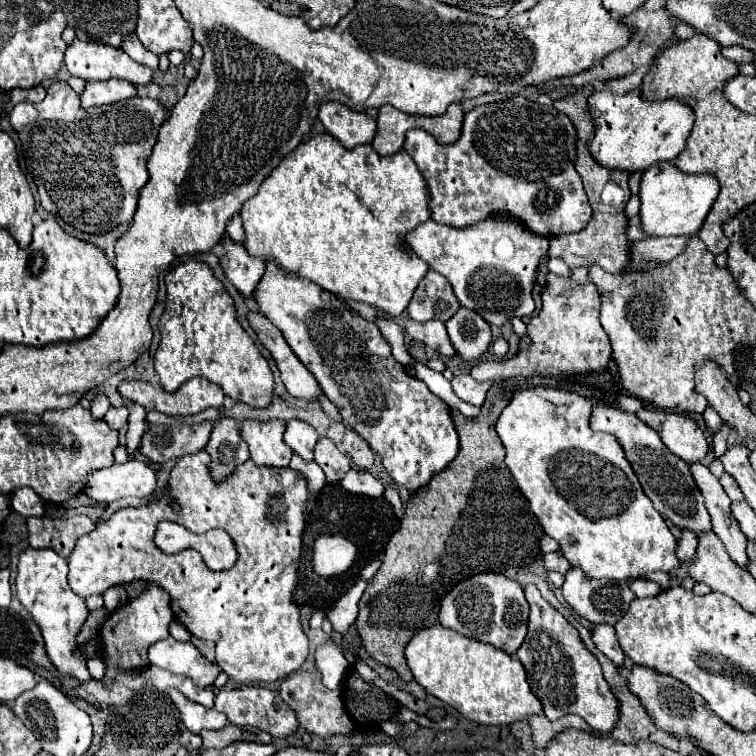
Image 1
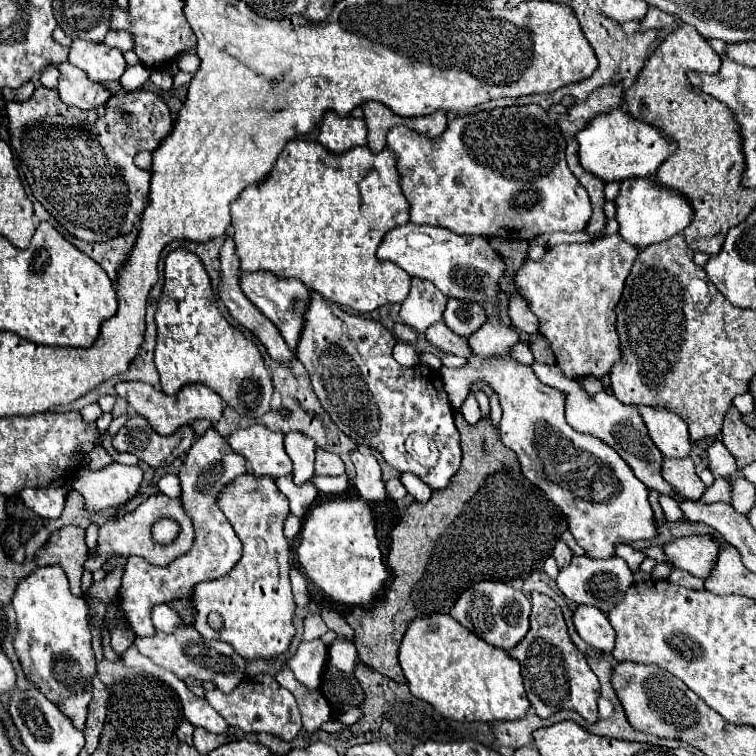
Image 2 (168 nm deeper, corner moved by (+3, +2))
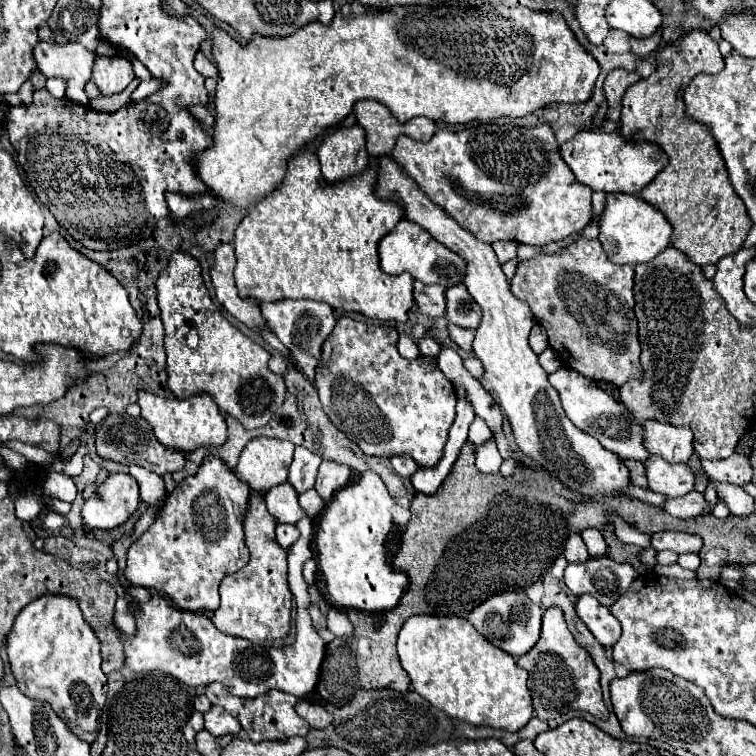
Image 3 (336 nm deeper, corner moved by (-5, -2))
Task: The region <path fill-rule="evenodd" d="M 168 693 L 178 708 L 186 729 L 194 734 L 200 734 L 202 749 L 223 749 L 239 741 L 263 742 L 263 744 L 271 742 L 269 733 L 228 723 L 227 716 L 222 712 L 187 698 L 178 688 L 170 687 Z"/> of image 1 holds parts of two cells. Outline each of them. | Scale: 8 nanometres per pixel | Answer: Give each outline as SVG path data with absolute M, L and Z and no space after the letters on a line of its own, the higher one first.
M170 687L168 693L180 712L183 725L194 734L200 734L202 730L219 730L228 724L227 716L222 712L187 698L178 688Z
M228 723L219 730L202 730L200 732L202 739L202 749L223 749L233 744L233 742L271 742L269 733L260 732L257 729L248 727L239 727Z

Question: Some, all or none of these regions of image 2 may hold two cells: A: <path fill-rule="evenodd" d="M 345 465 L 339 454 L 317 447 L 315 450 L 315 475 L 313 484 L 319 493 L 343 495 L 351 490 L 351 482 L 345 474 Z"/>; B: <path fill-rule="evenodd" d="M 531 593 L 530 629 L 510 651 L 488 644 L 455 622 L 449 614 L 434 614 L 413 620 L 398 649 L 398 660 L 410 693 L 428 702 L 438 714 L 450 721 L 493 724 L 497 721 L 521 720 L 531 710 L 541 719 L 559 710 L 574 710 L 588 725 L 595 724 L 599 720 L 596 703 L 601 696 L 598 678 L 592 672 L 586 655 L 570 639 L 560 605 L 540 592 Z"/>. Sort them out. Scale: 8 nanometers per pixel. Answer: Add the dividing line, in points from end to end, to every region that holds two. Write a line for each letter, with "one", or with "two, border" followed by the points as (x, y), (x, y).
A: two, border (344, 474), (334, 476), (314, 475)
B: two, border (509, 651), (509, 654), (519, 664), (522, 685), (532, 709)

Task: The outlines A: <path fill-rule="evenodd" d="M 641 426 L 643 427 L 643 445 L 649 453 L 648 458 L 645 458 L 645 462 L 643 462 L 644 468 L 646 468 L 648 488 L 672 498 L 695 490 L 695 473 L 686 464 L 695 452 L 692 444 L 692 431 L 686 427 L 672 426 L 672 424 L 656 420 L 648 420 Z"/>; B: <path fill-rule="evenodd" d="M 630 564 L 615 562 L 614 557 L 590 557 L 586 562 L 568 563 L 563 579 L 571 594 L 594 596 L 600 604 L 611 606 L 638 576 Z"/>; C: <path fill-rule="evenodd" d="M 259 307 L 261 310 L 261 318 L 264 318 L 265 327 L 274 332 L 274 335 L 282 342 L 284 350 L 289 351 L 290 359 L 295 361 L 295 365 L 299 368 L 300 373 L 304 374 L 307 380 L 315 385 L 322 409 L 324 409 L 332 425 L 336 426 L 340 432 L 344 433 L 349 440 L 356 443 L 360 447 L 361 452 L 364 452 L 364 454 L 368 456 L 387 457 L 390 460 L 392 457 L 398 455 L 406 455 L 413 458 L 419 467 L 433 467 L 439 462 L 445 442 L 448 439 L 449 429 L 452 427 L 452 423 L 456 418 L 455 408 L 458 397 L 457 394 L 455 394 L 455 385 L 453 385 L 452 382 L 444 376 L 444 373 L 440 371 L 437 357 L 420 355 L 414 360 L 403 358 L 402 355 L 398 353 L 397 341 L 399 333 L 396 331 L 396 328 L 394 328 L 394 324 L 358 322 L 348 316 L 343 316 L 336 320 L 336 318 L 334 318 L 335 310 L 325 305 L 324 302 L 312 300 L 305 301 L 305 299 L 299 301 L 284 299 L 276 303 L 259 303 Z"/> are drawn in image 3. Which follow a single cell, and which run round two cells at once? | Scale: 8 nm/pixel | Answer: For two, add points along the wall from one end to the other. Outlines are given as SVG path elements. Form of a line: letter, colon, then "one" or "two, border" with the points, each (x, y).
A: two, border (649, 454), (655, 453), (666, 461), (685, 464)
B: one
C: two, border (337, 320), (321, 346), (321, 356), (314, 375), (314, 383)

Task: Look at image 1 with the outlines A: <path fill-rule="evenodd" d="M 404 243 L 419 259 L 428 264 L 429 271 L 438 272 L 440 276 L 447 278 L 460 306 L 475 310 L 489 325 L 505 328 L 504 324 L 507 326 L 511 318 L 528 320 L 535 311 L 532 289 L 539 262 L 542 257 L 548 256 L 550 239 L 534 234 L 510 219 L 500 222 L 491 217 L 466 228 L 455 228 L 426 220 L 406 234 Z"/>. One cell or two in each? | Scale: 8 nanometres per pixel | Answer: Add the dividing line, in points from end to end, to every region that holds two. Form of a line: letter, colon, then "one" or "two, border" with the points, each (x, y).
A: one

